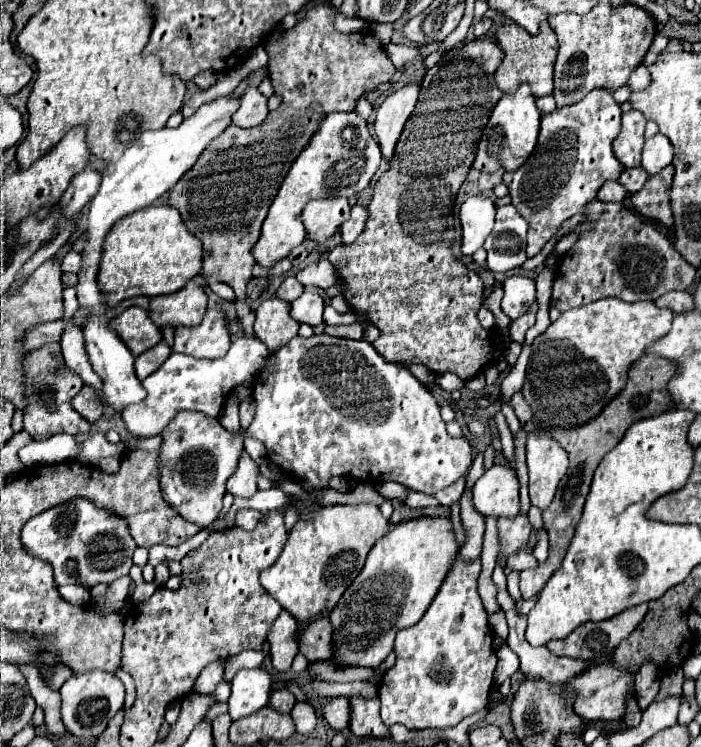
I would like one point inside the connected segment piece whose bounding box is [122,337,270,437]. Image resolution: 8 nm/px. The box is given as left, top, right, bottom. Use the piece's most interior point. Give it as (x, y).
(183, 383)

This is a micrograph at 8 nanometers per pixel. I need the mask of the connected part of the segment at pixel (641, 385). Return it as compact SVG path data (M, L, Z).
M644 355L642 359L638 359L630 373L628 373L628 385L626 389L614 397L610 401L610 405L600 413L600 417L596 417L594 421L590 421L588 425L580 427L580 429L572 429L572 431L556 431L554 439L566 449L568 459L570 459L570 469L564 477L564 481L560 483L560 489L556 491L556 497L552 501L552 505L548 509L544 509L544 529L548 531L550 537L550 555L544 563L540 563L534 569L526 569L520 573L520 591L524 599L534 597L536 593L540 593L540 589L548 583L548 579L552 577L552 573L560 567L568 545L576 533L576 525L582 517L582 509L584 509L584 501L586 495L590 491L590 483L592 483L592 475L594 469L598 467L598 463L602 461L602 457L612 451L624 437L626 429L646 417L654 417L660 415L668 409L674 407L674 401L668 397L668 381L678 373L678 367L674 361L666 361L664 357L656 357L656 355Z

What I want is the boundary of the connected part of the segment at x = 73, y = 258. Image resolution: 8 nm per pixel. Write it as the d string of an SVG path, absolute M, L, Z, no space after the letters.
M68 251L68 255L64 257L64 261L62 261L62 271L68 271L68 273L78 273L80 271L80 265L82 265L82 257L80 257L80 253L76 253L76 251Z

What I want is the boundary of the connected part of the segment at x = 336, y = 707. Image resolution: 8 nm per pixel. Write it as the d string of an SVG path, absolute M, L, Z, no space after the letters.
M336 697L324 705L324 721L334 731L344 731L350 721L350 701L346 697Z

